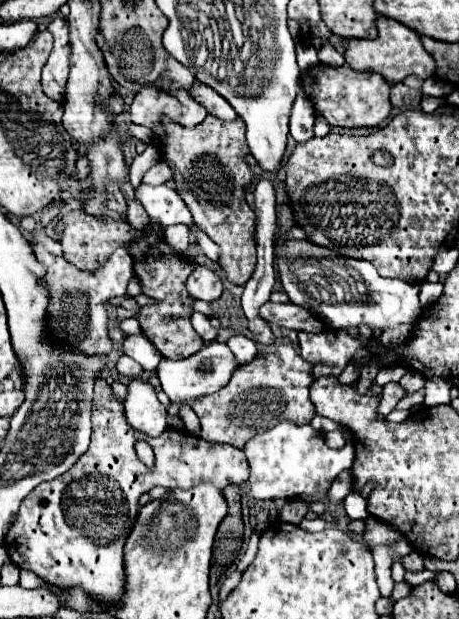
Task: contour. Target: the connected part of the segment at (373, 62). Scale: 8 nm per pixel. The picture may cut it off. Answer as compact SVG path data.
M384 16L376 18L376 28L378 28L376 40L348 40L346 42L344 58L354 70L380 74L380 76L402 76L402 80L408 74L416 74L422 78L434 76L434 60L430 54L424 52L420 36L414 34L414 30Z

